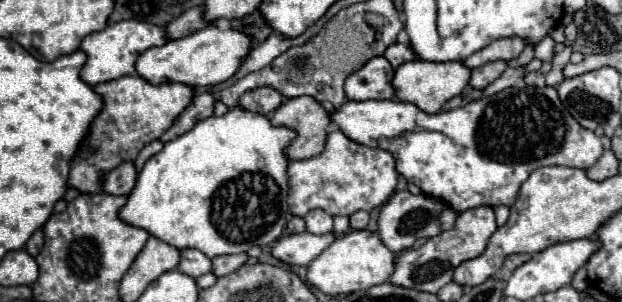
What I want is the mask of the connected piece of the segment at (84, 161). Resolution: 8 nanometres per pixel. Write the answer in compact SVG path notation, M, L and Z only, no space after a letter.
M126 75L116 81L96 85L94 91L104 97L104 107L72 159L68 179L68 185L82 193L98 193L102 173L108 173L126 161L134 161L140 149L168 131L194 99L194 89L186 83L154 85L140 75Z

